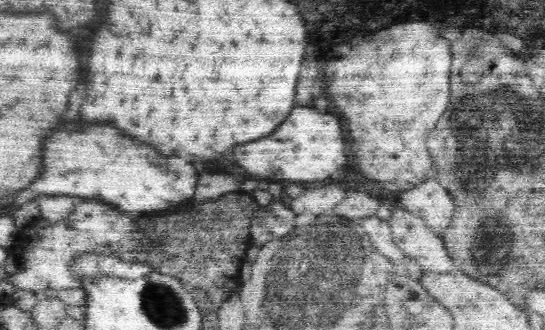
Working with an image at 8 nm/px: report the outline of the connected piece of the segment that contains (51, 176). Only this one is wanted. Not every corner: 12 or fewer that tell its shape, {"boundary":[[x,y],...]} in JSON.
{"boundary":[[60,126],[16,204],[130,214],[188,204],[196,170],[118,128]]}

